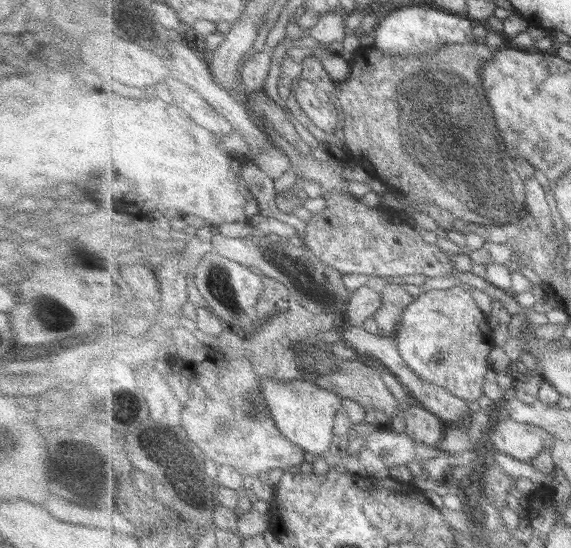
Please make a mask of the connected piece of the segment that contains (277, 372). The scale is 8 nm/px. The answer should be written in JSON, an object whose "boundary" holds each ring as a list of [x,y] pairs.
{"boundary":[[[294,296],[286,300],[287,306],[280,312],[261,324],[256,332],[246,339],[234,329],[227,327],[222,334],[215,337],[215,348],[224,355],[224,358],[232,360],[242,356],[241,350],[251,353],[251,362],[257,374],[261,377],[280,380],[305,380],[316,383],[326,390],[334,391],[342,398],[349,398],[358,402],[365,410],[381,410],[388,417],[396,418],[396,414],[402,414],[405,433],[415,441],[426,443],[428,446],[439,447],[436,442],[442,440],[444,428],[448,424],[442,424],[443,420],[420,405],[401,404],[400,400],[386,388],[384,380],[374,368],[363,364],[360,358],[352,358],[350,361],[340,360],[334,356],[330,344],[320,333],[326,335],[335,326],[336,315],[332,313],[314,314],[304,308],[300,301]]]}

